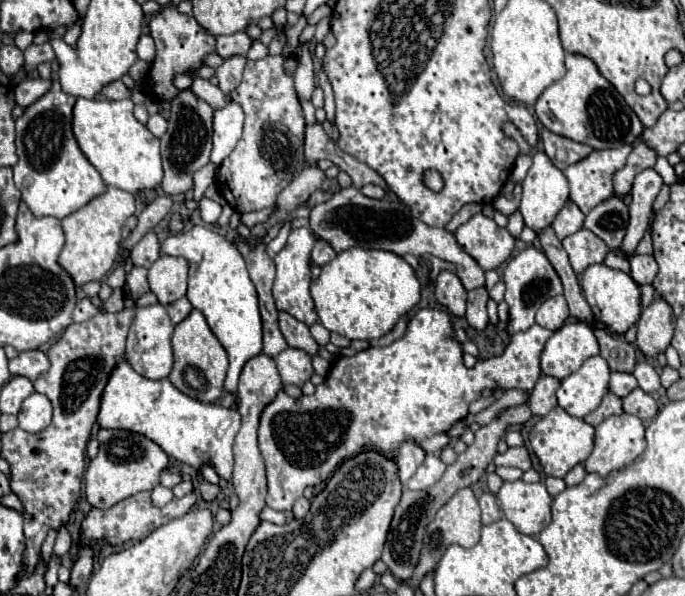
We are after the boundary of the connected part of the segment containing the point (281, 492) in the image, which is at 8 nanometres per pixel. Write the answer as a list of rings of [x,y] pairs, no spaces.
[[[420,309],[420,311],[410,319],[404,337],[400,337],[400,339],[394,341],[392,345],[388,345],[388,347],[368,347],[368,349],[364,349],[364,351],[358,351],[358,353],[352,355],[352,357],[342,357],[342,359],[338,359],[338,361],[332,365],[332,369],[330,369],[328,377],[324,379],[324,383],[318,385],[316,391],[314,391],[310,397],[308,397],[308,395],[302,395],[300,399],[292,399],[292,397],[288,397],[284,391],[280,391],[280,393],[276,395],[274,403],[270,403],[270,407],[266,407],[266,411],[262,413],[260,431],[258,431],[260,451],[262,451],[262,457],[264,457],[264,461],[266,461],[266,477],[268,477],[266,505],[272,507],[272,509],[276,509],[276,511],[282,511],[282,513],[292,511],[294,501],[296,501],[298,497],[302,497],[302,491],[304,491],[306,487],[314,487],[314,485],[330,479],[338,465],[342,465],[346,459],[358,455],[360,451],[376,449],[378,453],[390,453],[390,451],[400,449],[400,445],[402,445],[404,441],[408,441],[408,439],[420,443],[422,439],[432,437],[432,435],[436,435],[436,433],[446,433],[456,421],[460,421],[460,419],[464,419],[464,417],[468,415],[468,405],[470,405],[472,401],[476,401],[484,389],[494,389],[494,387],[500,385],[500,387],[506,389],[506,391],[508,391],[508,389],[532,391],[534,383],[540,379],[540,353],[542,353],[542,349],[544,349],[544,343],[546,343],[552,335],[554,335],[554,331],[544,329],[544,327],[540,327],[540,325],[532,325],[530,329],[516,333],[516,335],[512,337],[510,345],[506,347],[506,351],[504,351],[500,357],[490,357],[490,359],[486,359],[486,361],[478,361],[478,363],[476,363],[476,369],[466,369],[466,367],[464,367],[464,361],[462,361],[464,351],[462,351],[462,345],[454,339],[454,327],[452,327],[452,319],[450,319],[448,311],[442,311],[442,309]]]

